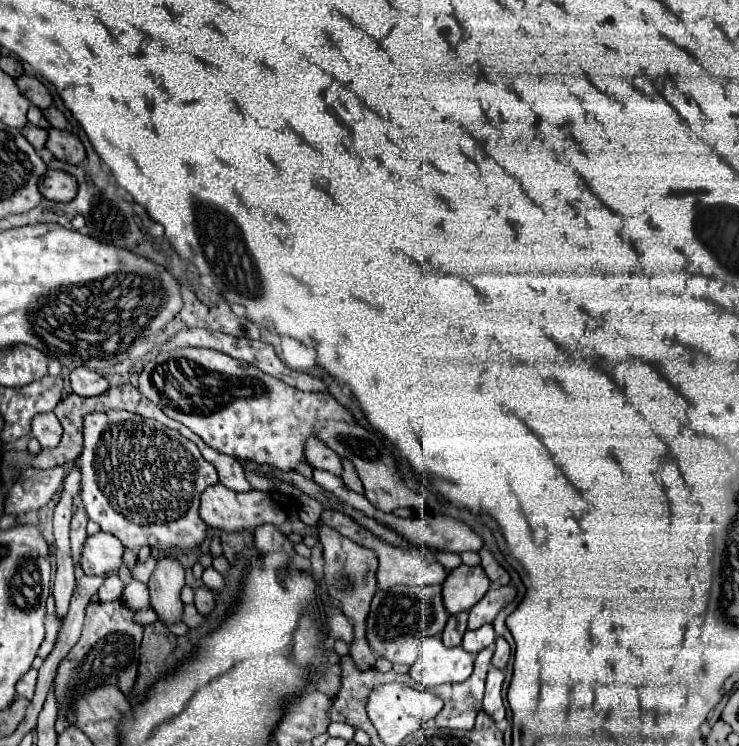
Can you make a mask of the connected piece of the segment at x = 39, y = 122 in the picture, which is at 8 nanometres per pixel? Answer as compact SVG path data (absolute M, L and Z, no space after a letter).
M31 106L31 108L29 108L27 118L29 118L31 124L35 124L35 126L39 126L39 128L49 128L49 122L45 120L45 116L41 114L41 110L39 110L37 106Z

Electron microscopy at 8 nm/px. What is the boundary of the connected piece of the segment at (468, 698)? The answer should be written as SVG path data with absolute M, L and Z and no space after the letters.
M493 646L481 650L475 658L473 674L461 684L443 684L433 688L433 692L443 698L445 706L439 714L447 714L447 728L471 730L475 724L475 716L481 710L485 676L489 672L489 664L493 658Z

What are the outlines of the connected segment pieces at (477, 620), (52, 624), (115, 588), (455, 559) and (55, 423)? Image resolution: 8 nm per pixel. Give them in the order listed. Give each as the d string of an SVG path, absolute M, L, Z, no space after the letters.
M491 586L489 592L477 602L477 606L469 610L469 630L477 630L483 624L493 622L499 610L511 602L511 590L515 600L517 590L513 586Z
M55 613L46 615L45 621L44 621L46 634L45 634L44 641L42 642L37 652L37 656L46 658L50 654L57 640L59 628L61 627L62 623L63 623L63 620L59 620L55 615Z
M111 574L103 586L99 588L97 596L101 602L113 602L113 600L119 600L121 598L121 592L123 592L123 582L119 580L117 574Z
M437 550L437 552L435 552L435 558L437 558L437 562L443 564L443 568L445 568L447 572L451 572L453 568L457 568L457 566L461 564L461 556L459 556L459 554L447 554L447 552L443 552L443 550Z
M45 412L45 414L37 414L33 418L31 432L43 448L55 448L61 440L63 428L61 428L61 424L53 412Z

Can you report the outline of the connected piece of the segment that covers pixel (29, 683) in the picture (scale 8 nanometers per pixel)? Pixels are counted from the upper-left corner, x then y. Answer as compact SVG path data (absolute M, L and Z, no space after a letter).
M31 668L27 674L23 674L23 678L19 678L15 690L19 696L31 700L33 698L33 690L35 690L35 680L37 680L37 670Z

